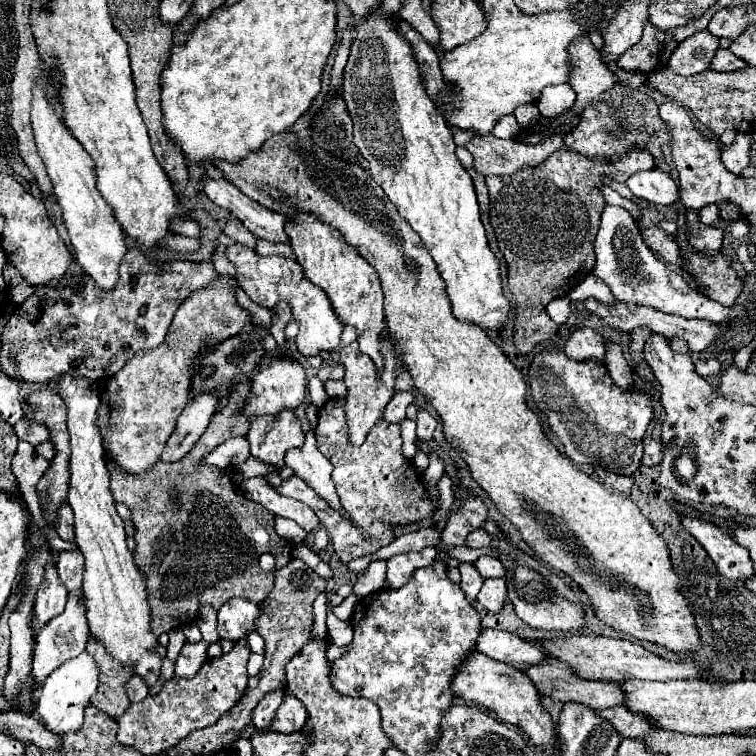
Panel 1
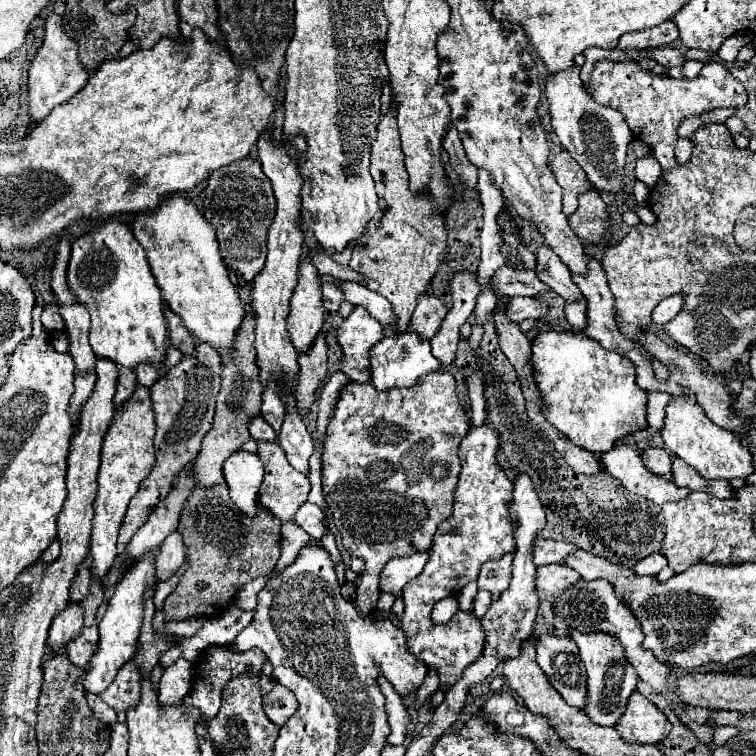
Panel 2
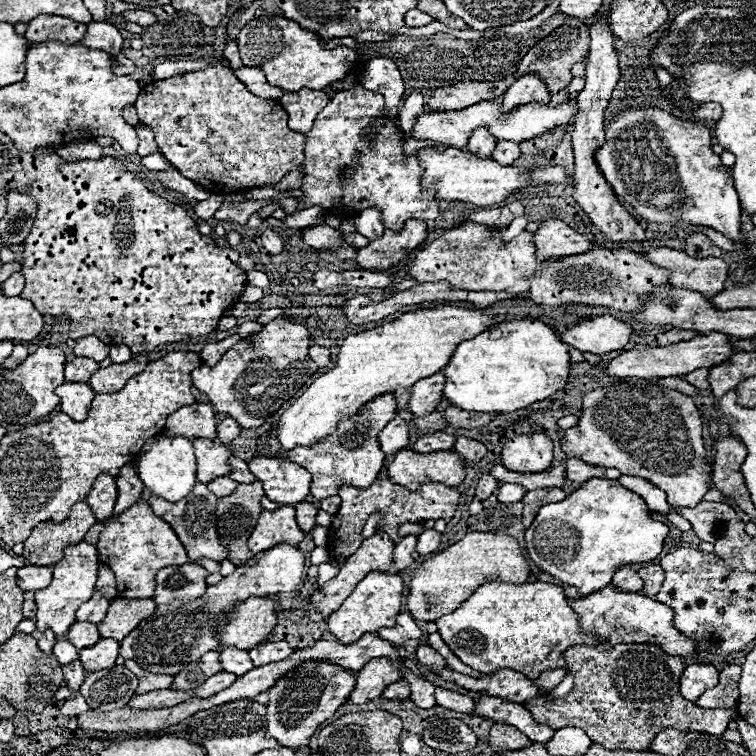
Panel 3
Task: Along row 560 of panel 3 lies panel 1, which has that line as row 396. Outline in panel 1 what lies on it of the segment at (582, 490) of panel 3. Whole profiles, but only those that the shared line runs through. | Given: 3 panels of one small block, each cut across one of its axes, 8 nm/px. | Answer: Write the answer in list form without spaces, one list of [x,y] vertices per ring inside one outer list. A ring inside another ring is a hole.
[[[550,344],[542,354],[534,356],[528,372],[528,382],[532,388],[532,396],[536,406],[546,414],[550,430],[564,444],[566,456],[576,464],[592,464],[610,472],[618,472],[622,476],[632,476],[642,460],[642,436],[652,420],[652,400],[650,396],[636,392],[634,388],[622,390],[614,386],[604,364],[586,360],[576,362],[570,360],[560,346]]]

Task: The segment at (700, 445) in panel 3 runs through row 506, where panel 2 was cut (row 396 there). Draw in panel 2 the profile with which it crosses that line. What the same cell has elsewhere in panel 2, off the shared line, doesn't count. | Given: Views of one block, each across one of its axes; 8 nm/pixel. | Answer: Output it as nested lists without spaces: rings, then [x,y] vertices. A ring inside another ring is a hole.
[[[686,396],[672,398],[672,402],[666,406],[662,440],[674,456],[682,458],[688,466],[692,466],[706,480],[748,478],[754,472],[752,454],[740,444],[740,438],[734,432],[724,430],[716,426],[712,420],[708,420],[704,410],[700,410],[694,398],[686,398]]]

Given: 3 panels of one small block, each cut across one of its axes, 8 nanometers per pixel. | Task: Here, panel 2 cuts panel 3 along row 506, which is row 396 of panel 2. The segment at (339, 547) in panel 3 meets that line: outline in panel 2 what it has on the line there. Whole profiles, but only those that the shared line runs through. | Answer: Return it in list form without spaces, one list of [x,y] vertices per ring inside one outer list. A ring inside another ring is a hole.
[[[432,372],[410,388],[378,392],[372,382],[350,382],[342,388],[336,412],[328,422],[322,452],[322,490],[332,522],[342,534],[342,546],[350,556],[362,558],[366,568],[356,582],[358,614],[364,618],[376,608],[380,590],[376,588],[380,570],[390,558],[428,552],[436,526],[452,514],[454,486],[460,474],[458,444],[470,428],[468,416],[456,396],[450,372]]]

